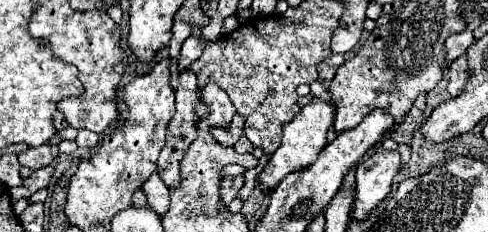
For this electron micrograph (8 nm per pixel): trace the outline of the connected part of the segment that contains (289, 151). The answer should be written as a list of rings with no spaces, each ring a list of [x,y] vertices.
[[[312,97],[312,101],[308,105],[304,105],[300,109],[300,113],[282,127],[282,143],[270,157],[264,171],[258,175],[260,187],[264,191],[274,189],[292,169],[300,169],[300,167],[316,161],[316,153],[320,153],[320,149],[324,149],[324,145],[326,145],[326,133],[334,127],[334,111],[336,111],[334,101],[328,103],[320,97]]]

